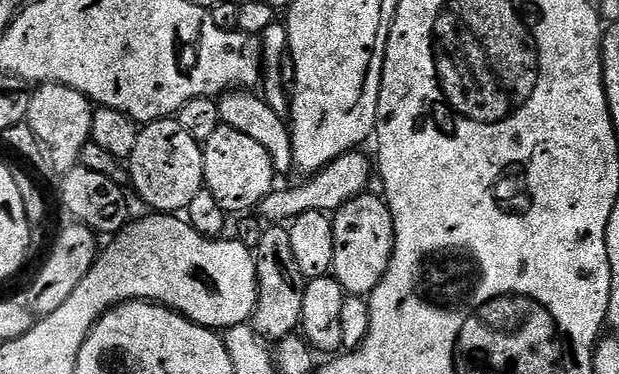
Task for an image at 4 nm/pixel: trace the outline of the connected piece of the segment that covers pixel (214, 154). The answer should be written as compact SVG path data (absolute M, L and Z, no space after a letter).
M224 124L202 145L202 166L205 188L230 215L257 210L258 204L276 188L276 174L268 151L256 139Z

